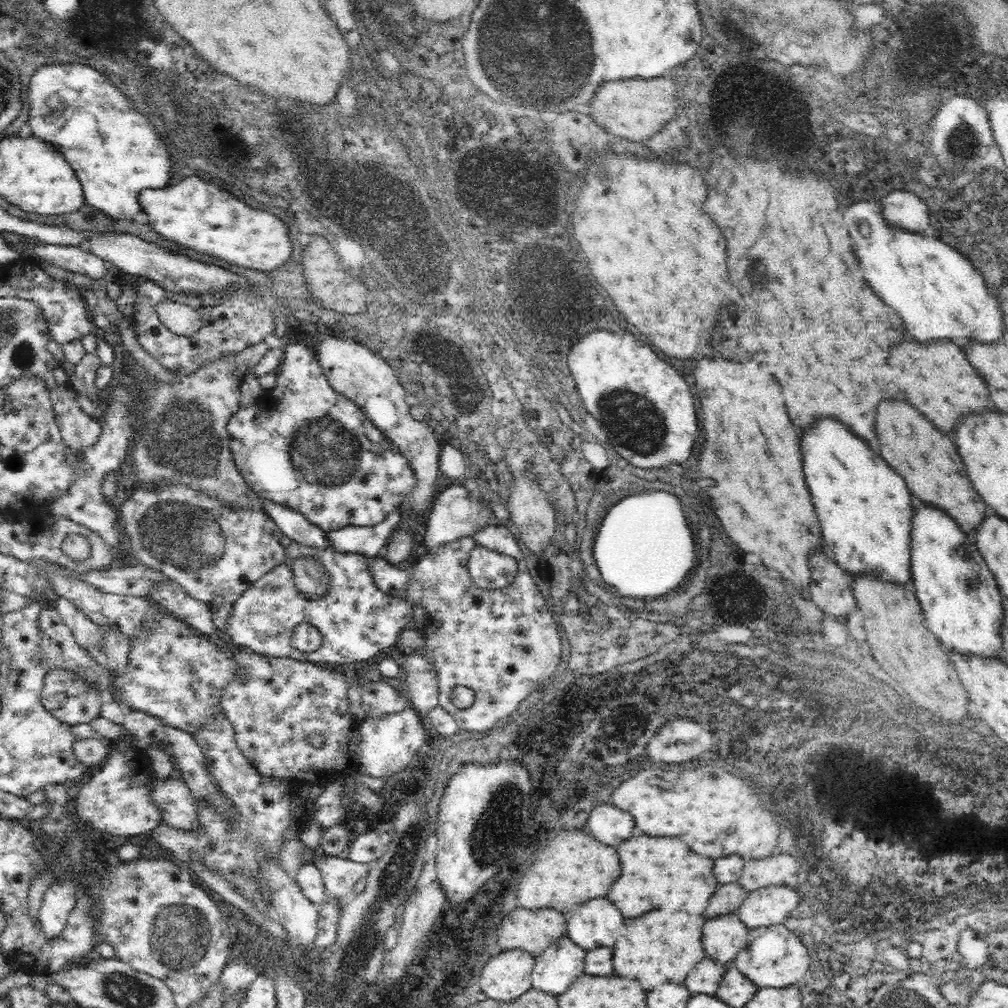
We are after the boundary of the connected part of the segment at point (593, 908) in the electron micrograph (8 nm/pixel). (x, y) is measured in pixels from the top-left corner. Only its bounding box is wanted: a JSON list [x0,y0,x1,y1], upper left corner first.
[565,898,626,951]

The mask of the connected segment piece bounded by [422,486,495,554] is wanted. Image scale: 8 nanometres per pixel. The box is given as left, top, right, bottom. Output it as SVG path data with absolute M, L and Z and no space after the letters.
M450 486L444 492L440 492L440 496L432 500L429 507L428 522L422 542L422 553L434 554L436 548L440 548L442 544L454 542L454 540L465 536L472 536L478 529L494 524L493 512L489 508L483 508L483 504L484 501L479 502L462 486Z

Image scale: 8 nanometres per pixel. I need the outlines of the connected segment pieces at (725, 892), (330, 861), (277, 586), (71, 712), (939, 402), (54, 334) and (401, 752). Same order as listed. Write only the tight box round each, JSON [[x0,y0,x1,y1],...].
[[704,882,748,920],[312,846,372,906],[226,508,413,666],[40,666,106,724],[888,340,998,432],[18,263,93,345],[359,707,426,778]]

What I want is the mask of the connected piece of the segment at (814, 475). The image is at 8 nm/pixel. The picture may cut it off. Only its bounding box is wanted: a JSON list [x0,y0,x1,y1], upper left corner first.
[802,420,912,584]

